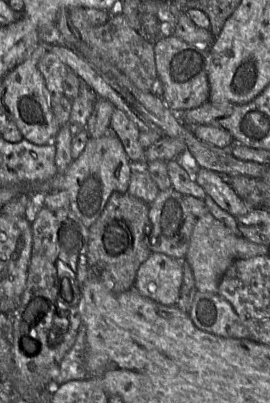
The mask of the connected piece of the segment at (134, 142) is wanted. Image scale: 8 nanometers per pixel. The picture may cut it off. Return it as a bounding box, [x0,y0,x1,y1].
[110,108,145,164]

